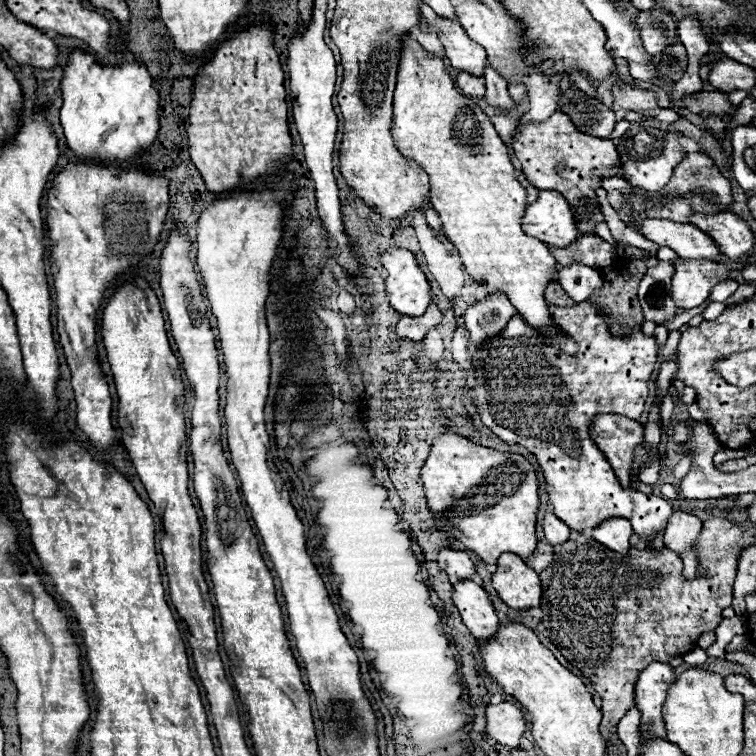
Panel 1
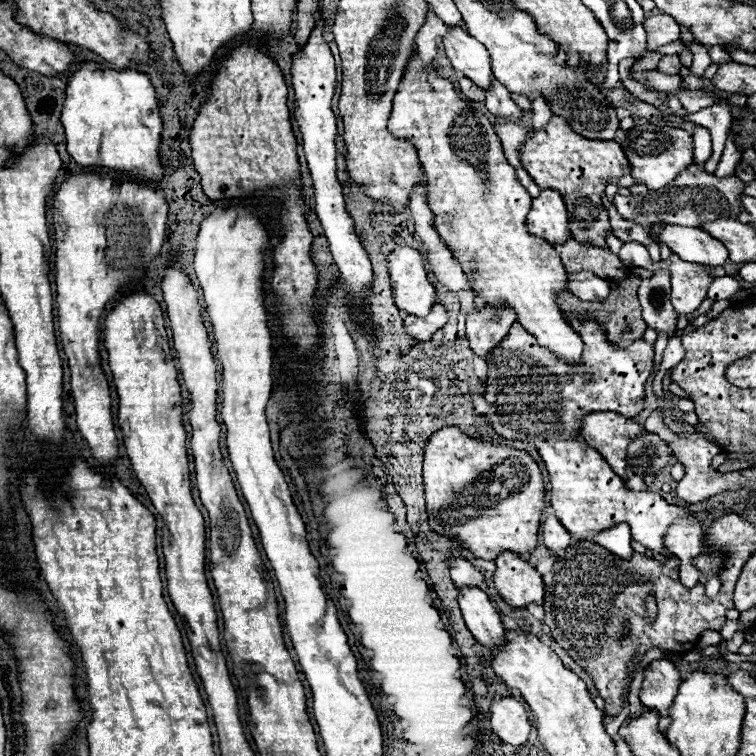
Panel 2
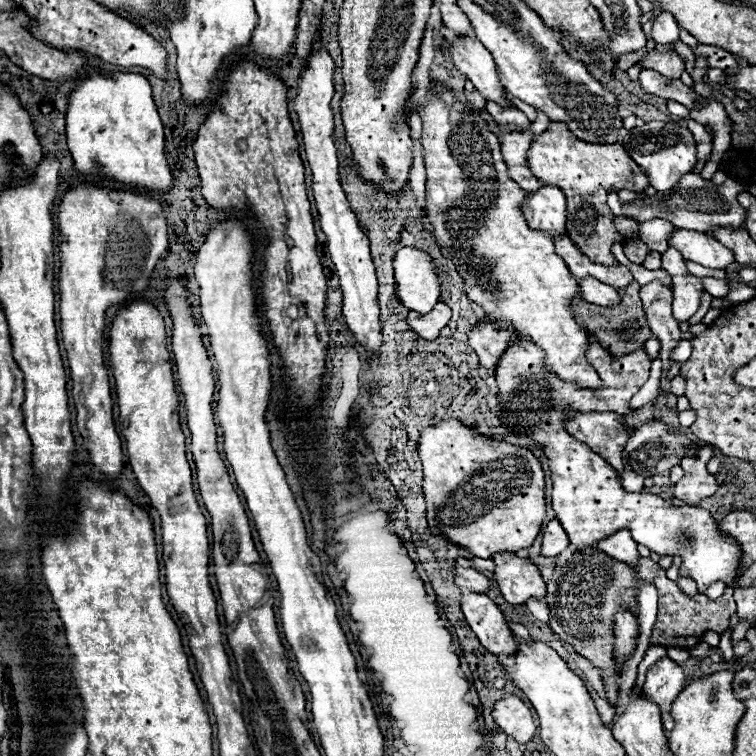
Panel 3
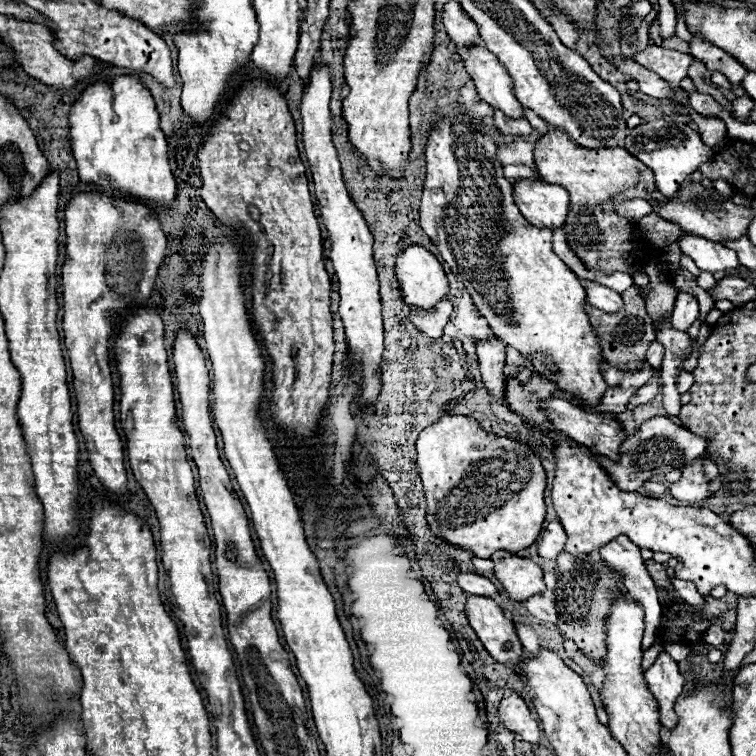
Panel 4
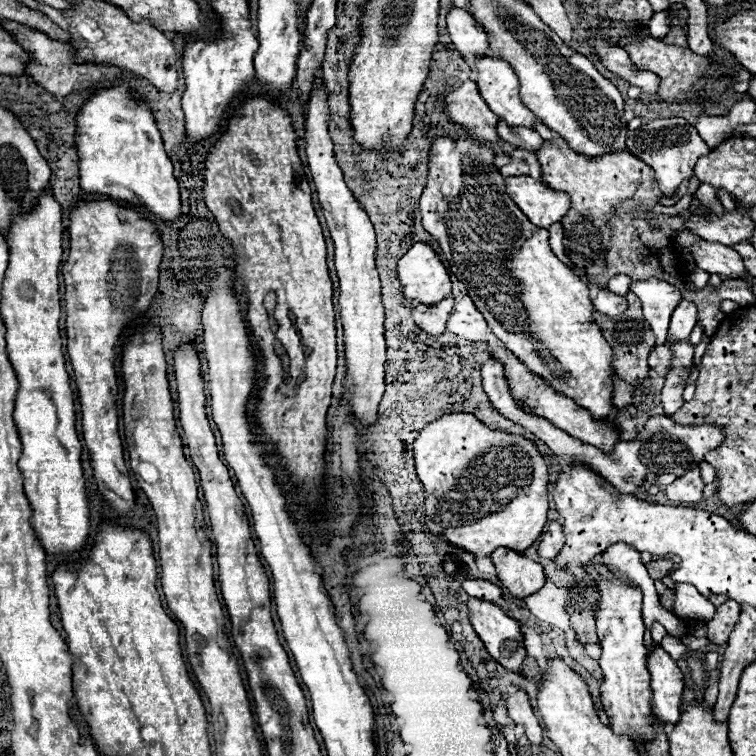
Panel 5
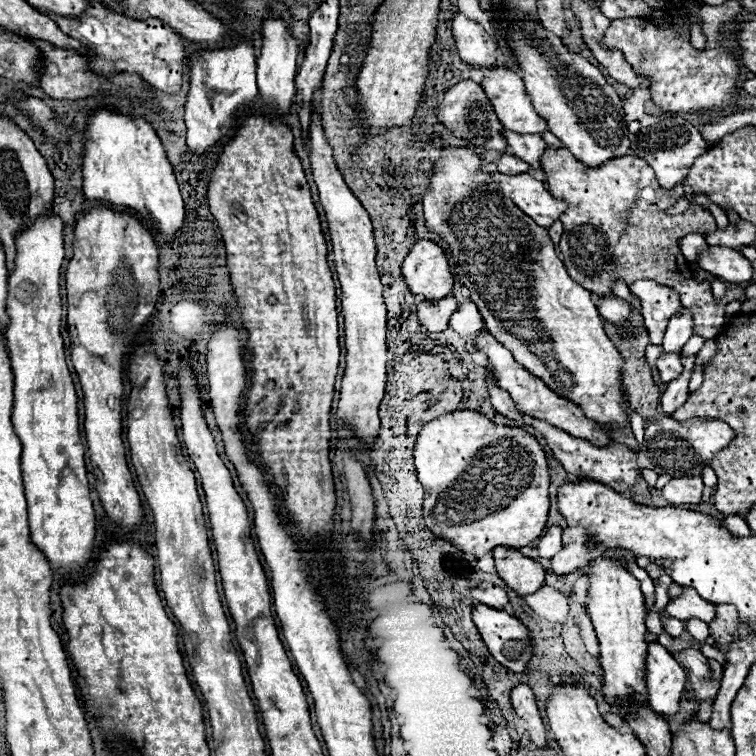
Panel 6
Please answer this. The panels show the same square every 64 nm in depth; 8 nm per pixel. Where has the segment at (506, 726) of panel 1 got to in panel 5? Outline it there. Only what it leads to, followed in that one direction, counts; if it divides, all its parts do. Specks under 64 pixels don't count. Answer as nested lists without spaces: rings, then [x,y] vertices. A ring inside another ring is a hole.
[[[516,690],[508,696],[506,700],[506,708],[508,708],[508,716],[516,722],[516,724],[524,724],[526,728],[526,736],[530,742],[534,744],[542,744],[542,726],[532,710],[532,704],[530,704],[530,698],[524,690]]]

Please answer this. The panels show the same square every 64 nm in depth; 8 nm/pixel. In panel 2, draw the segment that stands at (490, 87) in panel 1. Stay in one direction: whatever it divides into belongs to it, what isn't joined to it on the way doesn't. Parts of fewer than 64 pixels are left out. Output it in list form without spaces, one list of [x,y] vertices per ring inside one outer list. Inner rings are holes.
[[[492,82],[492,88],[486,92],[486,100],[484,100],[486,108],[496,116],[496,118],[506,118],[506,120],[518,120],[524,116],[524,112],[512,102],[510,92],[498,82]]]

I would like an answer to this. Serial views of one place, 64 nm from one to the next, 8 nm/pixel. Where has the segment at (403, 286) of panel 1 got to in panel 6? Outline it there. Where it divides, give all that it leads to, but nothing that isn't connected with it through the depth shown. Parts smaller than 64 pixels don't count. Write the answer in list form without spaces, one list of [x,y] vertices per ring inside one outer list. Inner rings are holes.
[[[418,240],[404,258],[402,274],[412,294],[424,294],[426,300],[442,300],[450,296],[454,278],[444,250],[432,240]]]

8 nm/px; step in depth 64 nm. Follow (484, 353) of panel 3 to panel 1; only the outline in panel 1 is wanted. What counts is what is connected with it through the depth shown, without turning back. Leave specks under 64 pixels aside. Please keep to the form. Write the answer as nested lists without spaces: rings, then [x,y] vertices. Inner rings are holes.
[[[494,292],[486,296],[486,300],[476,302],[464,314],[466,328],[470,332],[470,342],[480,348],[486,340],[498,336],[498,332],[502,332],[502,328],[514,314],[514,306],[510,304],[510,300],[506,300],[502,292]]]

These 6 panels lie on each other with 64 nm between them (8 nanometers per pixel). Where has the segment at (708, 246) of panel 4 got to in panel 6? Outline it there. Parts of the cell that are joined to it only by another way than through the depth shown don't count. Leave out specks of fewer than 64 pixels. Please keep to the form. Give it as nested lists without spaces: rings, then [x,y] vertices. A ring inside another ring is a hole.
[[[710,246],[708,252],[704,252],[700,256],[698,264],[706,272],[712,272],[722,282],[732,284],[732,286],[742,286],[742,284],[750,282],[752,274],[754,274],[750,260],[746,260],[740,252],[736,252],[732,248]]]

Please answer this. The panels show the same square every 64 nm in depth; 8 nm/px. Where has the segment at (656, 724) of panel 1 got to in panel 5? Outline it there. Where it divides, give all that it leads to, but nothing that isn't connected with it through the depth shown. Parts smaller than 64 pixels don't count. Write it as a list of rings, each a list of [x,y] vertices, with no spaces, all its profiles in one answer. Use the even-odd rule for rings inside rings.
[[[660,646],[648,656],[650,688],[652,688],[652,712],[664,724],[676,724],[680,720],[680,698],[684,690],[684,674],[676,660],[670,658]]]

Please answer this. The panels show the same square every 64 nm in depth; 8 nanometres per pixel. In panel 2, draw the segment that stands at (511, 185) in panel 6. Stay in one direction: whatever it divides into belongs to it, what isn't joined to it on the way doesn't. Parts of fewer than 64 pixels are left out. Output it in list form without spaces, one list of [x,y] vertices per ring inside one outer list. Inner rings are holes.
[[[550,188],[542,190],[540,196],[532,200],[526,228],[530,234],[540,236],[550,244],[564,244],[568,238],[572,238],[562,194]]]

